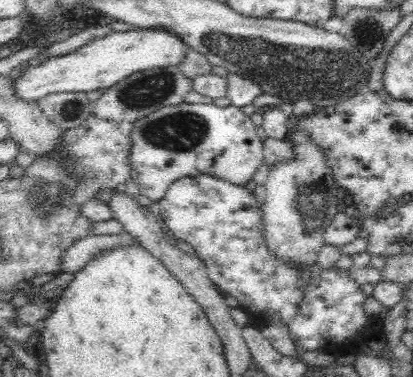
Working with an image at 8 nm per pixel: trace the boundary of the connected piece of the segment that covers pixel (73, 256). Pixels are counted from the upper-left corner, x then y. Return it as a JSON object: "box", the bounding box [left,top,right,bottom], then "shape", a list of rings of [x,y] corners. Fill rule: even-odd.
{"box":[59,231,139,274],"shape":[[[127,231],[118,235],[92,235],[77,239],[67,247],[62,254],[59,273],[75,274],[82,269],[86,263],[95,257],[97,253],[112,249],[114,246],[139,245],[139,241],[132,237]]]}

